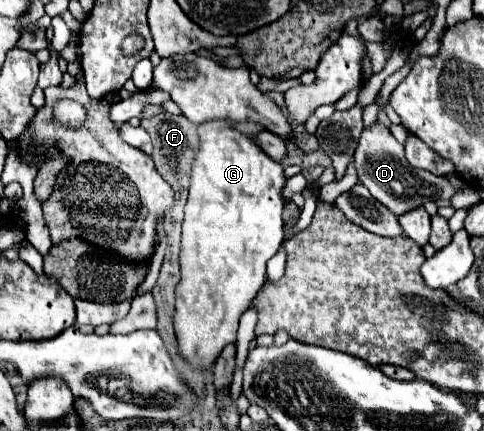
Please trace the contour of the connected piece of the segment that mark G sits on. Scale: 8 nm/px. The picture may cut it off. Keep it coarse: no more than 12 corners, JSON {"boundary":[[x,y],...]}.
{"boundary":[[197,126],[175,302],[211,368],[283,242],[283,166]]}

